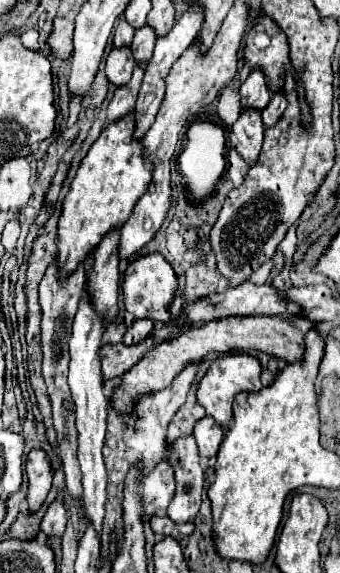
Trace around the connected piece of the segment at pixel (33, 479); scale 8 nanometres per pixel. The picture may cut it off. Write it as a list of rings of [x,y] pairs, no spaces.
[[[33,450],[27,456],[25,472],[27,472],[27,478],[29,478],[27,504],[29,504],[29,512],[33,514],[45,502],[49,488],[51,488],[51,480],[53,480],[53,468],[51,468],[43,450]]]

